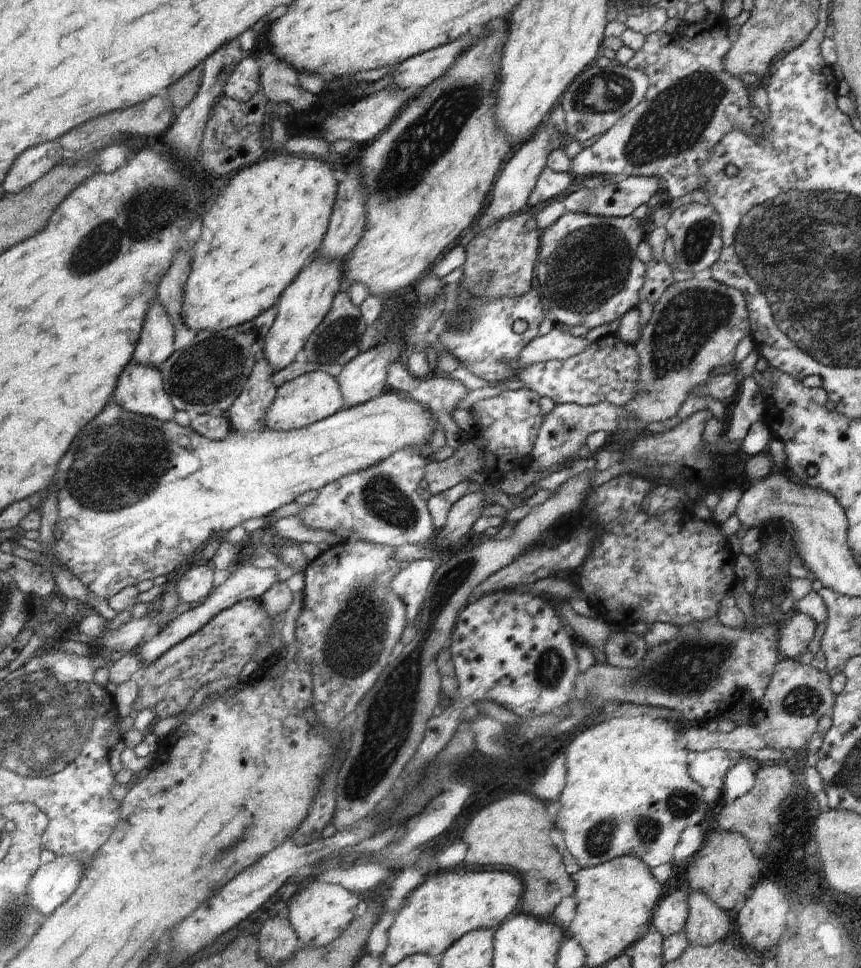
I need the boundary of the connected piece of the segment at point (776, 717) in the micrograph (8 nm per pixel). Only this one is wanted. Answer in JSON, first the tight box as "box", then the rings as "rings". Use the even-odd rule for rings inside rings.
{"box":[680,658,836,758],"rings":[[[782,658],[774,668],[764,696],[749,706],[746,721],[728,733],[710,733],[698,726],[688,729],[680,740],[683,746],[696,753],[721,749],[731,754],[746,753],[749,758],[754,758],[754,753],[759,748],[769,747],[779,751],[782,748],[805,748],[811,734],[816,732],[817,720],[832,713],[836,696],[829,689],[829,680],[830,676],[825,670],[817,671],[811,665],[799,663],[794,658]]]}

